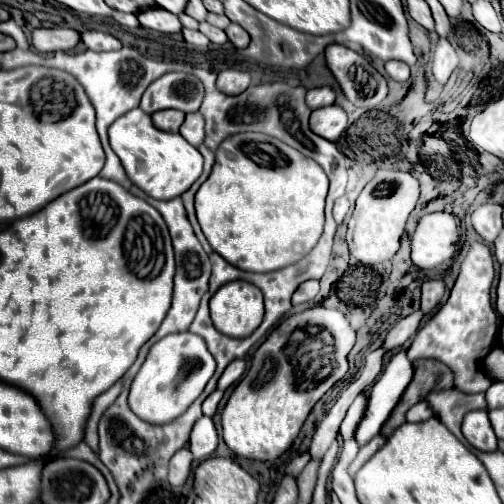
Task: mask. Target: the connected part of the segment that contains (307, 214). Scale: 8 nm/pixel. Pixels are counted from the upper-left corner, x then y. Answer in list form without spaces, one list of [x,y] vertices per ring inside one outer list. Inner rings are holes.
[[[244,132],[230,136],[216,150],[216,164],[196,192],[196,216],[212,250],[232,266],[246,272],[272,272],[298,262],[316,246],[324,226],[326,192],[328,176],[308,156],[274,136]]]

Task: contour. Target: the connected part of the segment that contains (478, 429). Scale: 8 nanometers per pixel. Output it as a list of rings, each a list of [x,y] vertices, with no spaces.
[[[472,410],[464,416],[462,434],[478,450],[484,450],[484,452],[496,450],[496,434],[490,426],[488,412],[484,410]]]

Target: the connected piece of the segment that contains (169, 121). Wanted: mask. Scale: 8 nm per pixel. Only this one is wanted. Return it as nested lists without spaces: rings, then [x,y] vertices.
[[[160,110],[160,112],[152,114],[154,126],[160,130],[166,130],[166,132],[178,132],[184,118],[186,118],[186,114],[180,110]]]

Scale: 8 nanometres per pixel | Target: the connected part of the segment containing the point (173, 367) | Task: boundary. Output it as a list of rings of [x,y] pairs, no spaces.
[[[192,332],[170,334],[158,340],[150,352],[140,372],[132,380],[128,404],[136,416],[150,424],[166,424],[176,420],[188,406],[202,394],[204,386],[216,370],[216,360],[208,352],[204,338]]]

